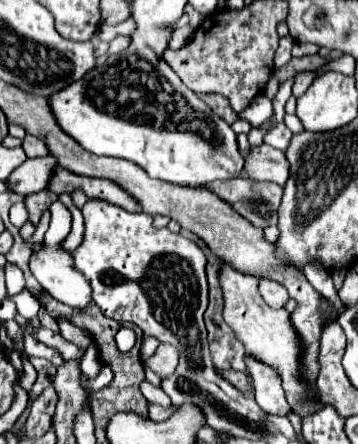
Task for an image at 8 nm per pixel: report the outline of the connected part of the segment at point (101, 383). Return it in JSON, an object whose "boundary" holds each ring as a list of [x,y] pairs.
{"boundary":[[[103,365],[99,374],[93,379],[88,380],[81,372],[80,383],[83,388],[90,389],[91,392],[96,392],[107,386],[113,379],[113,372],[109,366]]]}

